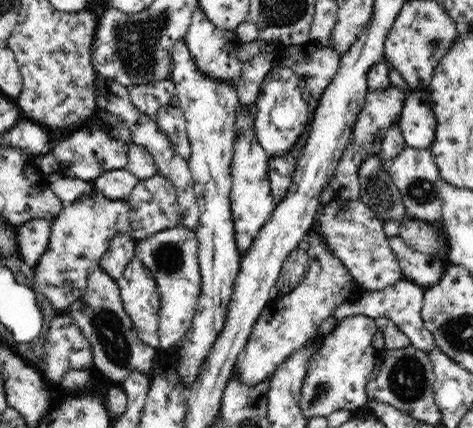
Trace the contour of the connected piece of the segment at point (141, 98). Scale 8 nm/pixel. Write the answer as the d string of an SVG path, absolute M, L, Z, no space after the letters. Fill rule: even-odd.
M162 79L145 85L132 85L129 88L131 103L144 114L154 116L158 109L168 105L176 94L172 79Z

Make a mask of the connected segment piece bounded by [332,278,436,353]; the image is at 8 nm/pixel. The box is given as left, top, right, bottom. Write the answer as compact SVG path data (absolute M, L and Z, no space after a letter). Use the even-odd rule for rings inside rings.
M406 278L399 280L395 285L384 288L382 291L366 291L356 288L350 296L333 311L332 317L340 320L354 315L364 315L373 319L386 317L396 323L396 327L410 339L410 346L429 353L435 346L434 337L428 328L424 327L422 319L423 292L426 290L422 285Z

